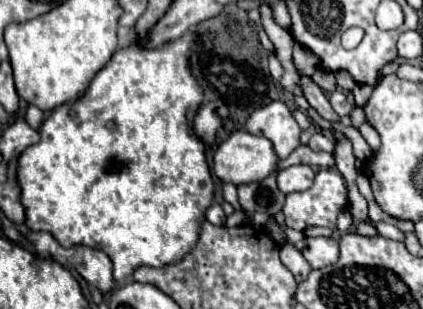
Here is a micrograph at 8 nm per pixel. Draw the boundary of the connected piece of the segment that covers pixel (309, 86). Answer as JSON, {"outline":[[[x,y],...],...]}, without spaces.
{"outline":[[[301,77],[301,85],[303,85],[303,95],[305,95],[305,99],[309,101],[309,105],[313,107],[313,109],[317,109],[317,113],[323,117],[323,119],[327,119],[327,121],[331,121],[331,123],[339,123],[341,119],[339,119],[339,115],[333,111],[333,107],[331,107],[331,103],[329,103],[329,99],[325,97],[325,93],[311,81],[311,77]]]}

